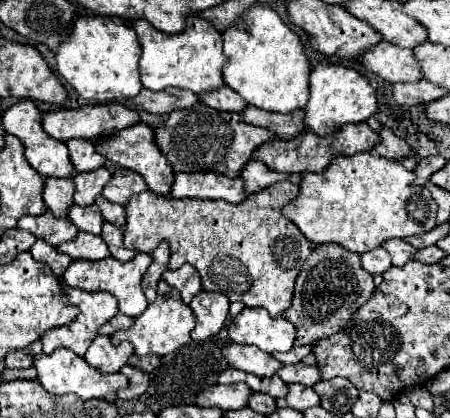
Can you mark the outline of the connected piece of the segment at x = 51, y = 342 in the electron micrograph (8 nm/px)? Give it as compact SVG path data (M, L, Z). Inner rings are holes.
M64 286L66 290L66 302L76 304L80 308L80 314L76 320L72 320L70 324L62 326L62 328L52 328L42 336L42 344L44 344L44 354L52 354L56 348L68 348L72 352L76 352L78 356L84 356L88 346L92 344L92 340L98 336L98 330L102 324L106 324L112 316L118 314L118 302L112 294L108 292L100 292L100 294L88 294L84 290L76 290L70 286Z

